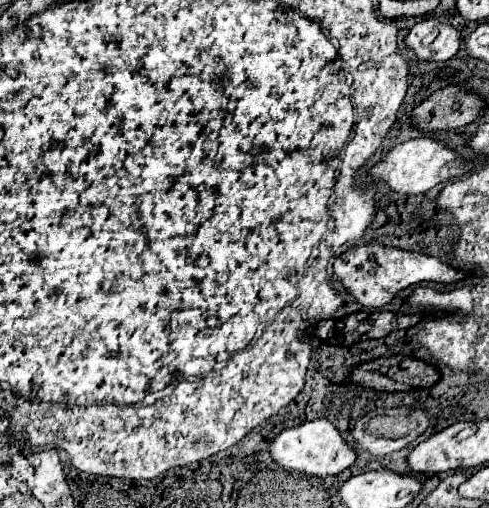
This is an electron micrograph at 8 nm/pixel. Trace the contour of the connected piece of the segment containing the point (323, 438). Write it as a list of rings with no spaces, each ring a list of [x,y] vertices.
[[[315,419],[291,429],[283,429],[275,439],[269,441],[269,453],[277,465],[317,477],[337,475],[357,459],[355,451],[341,439],[335,425],[331,425],[327,419]]]

